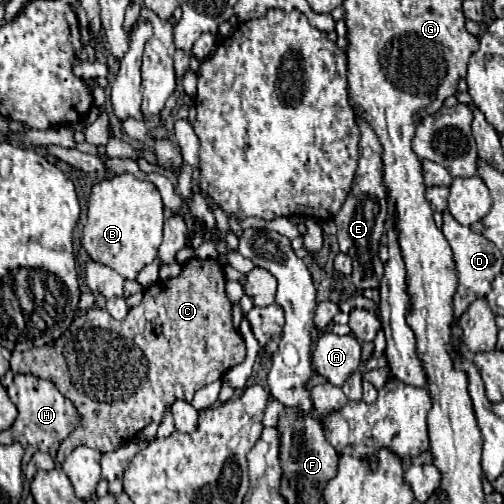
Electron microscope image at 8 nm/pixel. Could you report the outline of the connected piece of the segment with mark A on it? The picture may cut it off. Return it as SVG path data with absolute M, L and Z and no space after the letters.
M326 332L320 336L312 352L312 364L316 372L330 384L342 386L346 378L360 366L360 344L352 334L336 336Z

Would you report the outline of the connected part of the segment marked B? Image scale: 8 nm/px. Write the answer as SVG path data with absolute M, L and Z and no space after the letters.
M116 174L92 186L88 200L88 222L82 230L82 246L92 260L110 266L126 280L134 280L138 272L150 264L162 242L164 206L158 188L134 174Z

